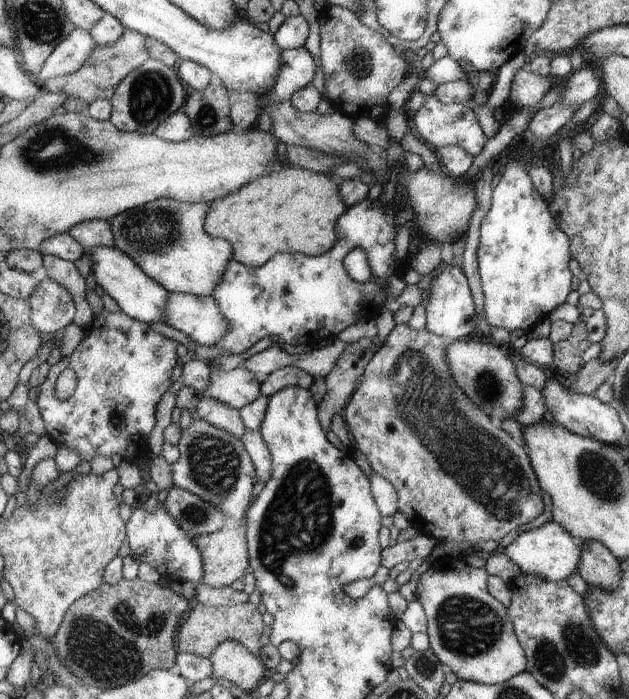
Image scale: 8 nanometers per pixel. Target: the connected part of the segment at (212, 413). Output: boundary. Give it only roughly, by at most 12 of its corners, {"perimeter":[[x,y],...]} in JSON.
{"perimeter":[[202,397],[196,417],[241,438],[247,432],[239,410]]}

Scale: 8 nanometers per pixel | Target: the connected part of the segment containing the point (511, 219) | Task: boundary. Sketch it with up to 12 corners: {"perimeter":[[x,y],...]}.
{"perimeter":[[508,156],[479,229],[484,319],[566,302],[571,240]]}

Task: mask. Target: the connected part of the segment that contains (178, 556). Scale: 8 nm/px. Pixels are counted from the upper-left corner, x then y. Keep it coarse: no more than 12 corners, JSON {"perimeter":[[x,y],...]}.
{"perimeter":[[159,501],[128,520],[130,556],[170,584],[201,583],[202,552]]}

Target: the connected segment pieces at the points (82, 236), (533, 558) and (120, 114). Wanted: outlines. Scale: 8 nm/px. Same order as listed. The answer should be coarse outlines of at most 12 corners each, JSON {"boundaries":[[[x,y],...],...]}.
{"boundaries":[[[108,220],[80,222],[70,234],[84,250],[115,247]],[[546,522],[502,551],[521,573],[554,582],[578,572],[581,543]],[[152,59],[112,96],[109,122],[153,134],[181,110],[174,67]]]}

